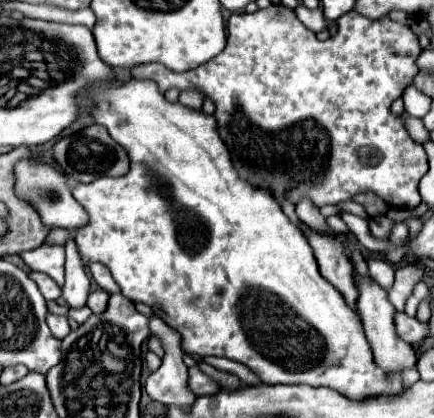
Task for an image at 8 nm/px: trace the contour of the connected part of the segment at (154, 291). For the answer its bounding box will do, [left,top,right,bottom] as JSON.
[73,79,403,399]

